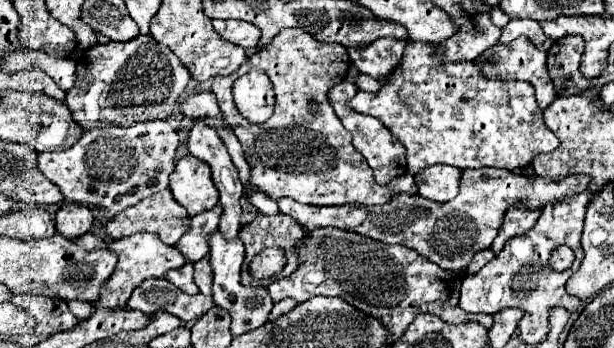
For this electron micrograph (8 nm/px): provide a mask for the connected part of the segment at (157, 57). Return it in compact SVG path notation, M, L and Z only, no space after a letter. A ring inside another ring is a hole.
M149 34L137 36L125 44L95 44L77 58L75 86L67 92L67 108L73 120L83 128L95 126L131 126L135 122L169 118L181 92L189 82L189 74L181 60Z

